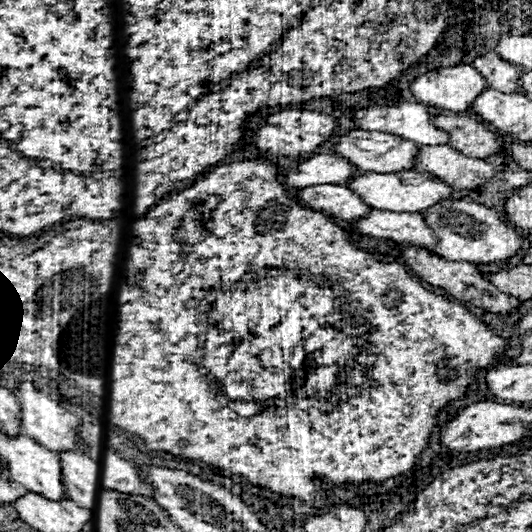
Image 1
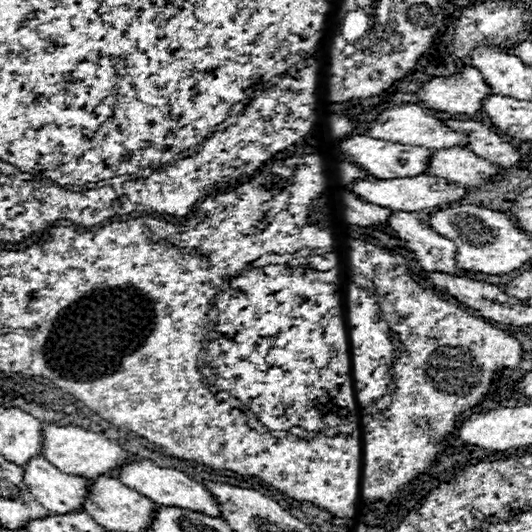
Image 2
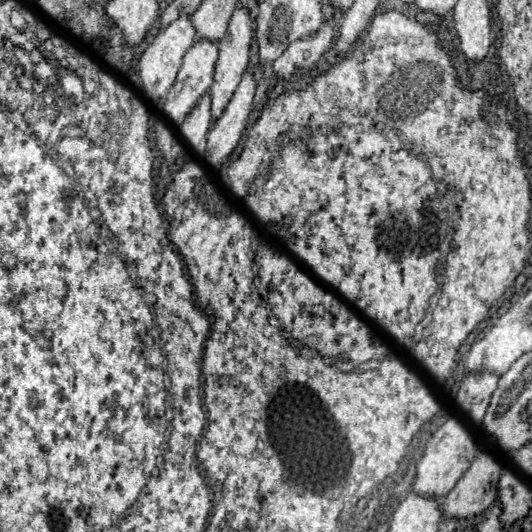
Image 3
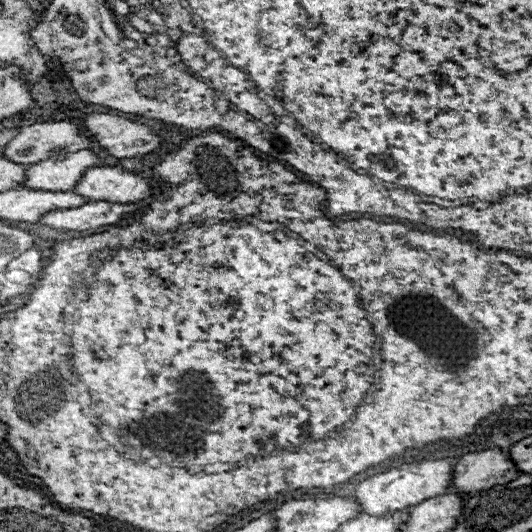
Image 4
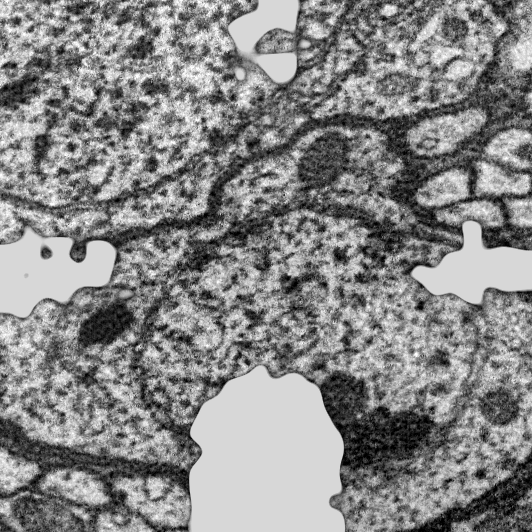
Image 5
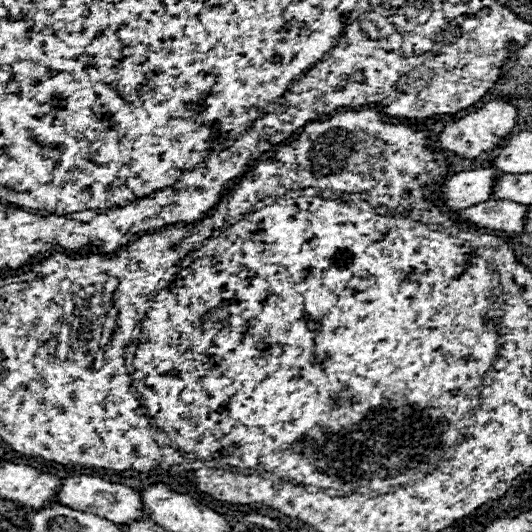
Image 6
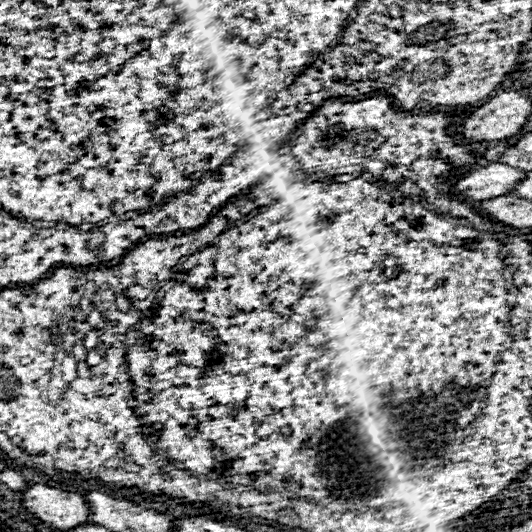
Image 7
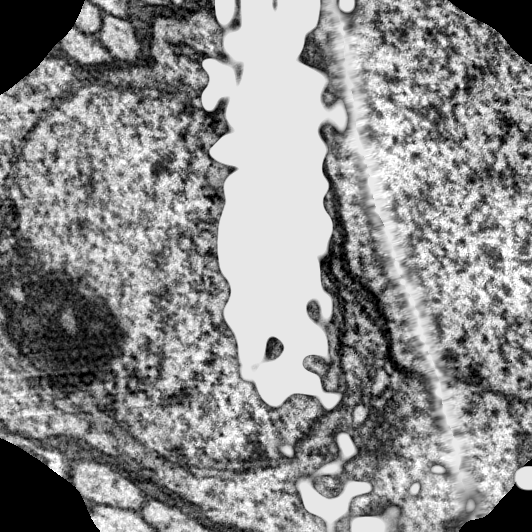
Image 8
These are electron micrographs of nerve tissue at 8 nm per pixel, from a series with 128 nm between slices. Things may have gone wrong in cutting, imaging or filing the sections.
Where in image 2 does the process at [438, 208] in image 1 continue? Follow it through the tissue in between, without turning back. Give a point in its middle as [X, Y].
[489, 242]

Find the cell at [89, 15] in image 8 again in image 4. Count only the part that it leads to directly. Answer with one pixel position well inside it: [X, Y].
[62, 172]

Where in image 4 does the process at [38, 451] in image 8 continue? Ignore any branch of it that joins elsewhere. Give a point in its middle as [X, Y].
[307, 520]

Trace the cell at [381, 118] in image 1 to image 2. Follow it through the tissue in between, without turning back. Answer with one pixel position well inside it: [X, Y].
[403, 124]

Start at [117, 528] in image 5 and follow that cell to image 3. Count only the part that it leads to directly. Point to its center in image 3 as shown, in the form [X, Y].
[475, 491]

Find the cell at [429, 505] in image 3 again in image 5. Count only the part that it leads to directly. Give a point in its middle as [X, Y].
[81, 488]

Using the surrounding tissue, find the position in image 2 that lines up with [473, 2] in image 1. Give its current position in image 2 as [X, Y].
[458, 2]

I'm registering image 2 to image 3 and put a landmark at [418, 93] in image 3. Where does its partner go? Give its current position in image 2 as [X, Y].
[463, 389]

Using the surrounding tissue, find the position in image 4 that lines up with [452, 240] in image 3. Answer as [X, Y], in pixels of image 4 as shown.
[191, 451]

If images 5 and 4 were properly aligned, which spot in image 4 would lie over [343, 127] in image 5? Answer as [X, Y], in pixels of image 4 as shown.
[188, 127]

